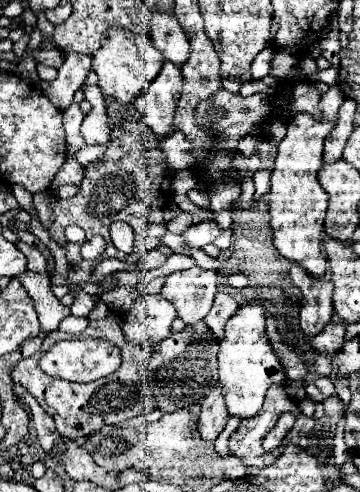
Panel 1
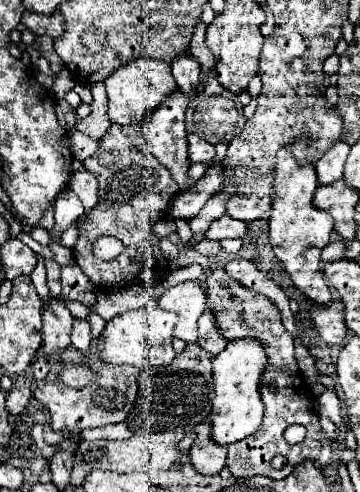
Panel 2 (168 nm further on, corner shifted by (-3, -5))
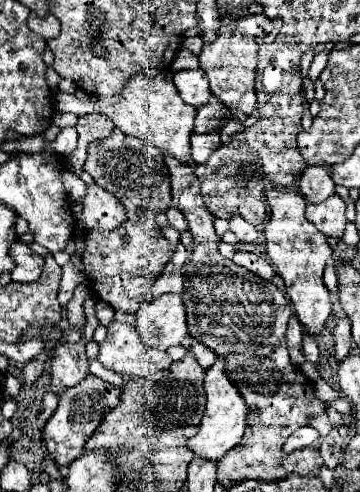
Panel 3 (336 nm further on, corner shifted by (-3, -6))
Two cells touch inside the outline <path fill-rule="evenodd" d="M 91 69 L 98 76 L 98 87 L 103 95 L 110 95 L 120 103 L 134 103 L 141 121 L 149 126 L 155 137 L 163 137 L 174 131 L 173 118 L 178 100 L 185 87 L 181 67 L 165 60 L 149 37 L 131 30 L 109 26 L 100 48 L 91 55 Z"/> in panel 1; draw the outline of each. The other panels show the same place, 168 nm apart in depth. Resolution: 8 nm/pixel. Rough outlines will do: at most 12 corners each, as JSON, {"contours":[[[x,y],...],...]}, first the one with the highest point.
{"contours":[[[109,26],[91,55],[103,95],[133,103],[165,58],[149,37]],[[165,60],[133,101],[155,137],[174,131],[185,87],[181,67]]]}

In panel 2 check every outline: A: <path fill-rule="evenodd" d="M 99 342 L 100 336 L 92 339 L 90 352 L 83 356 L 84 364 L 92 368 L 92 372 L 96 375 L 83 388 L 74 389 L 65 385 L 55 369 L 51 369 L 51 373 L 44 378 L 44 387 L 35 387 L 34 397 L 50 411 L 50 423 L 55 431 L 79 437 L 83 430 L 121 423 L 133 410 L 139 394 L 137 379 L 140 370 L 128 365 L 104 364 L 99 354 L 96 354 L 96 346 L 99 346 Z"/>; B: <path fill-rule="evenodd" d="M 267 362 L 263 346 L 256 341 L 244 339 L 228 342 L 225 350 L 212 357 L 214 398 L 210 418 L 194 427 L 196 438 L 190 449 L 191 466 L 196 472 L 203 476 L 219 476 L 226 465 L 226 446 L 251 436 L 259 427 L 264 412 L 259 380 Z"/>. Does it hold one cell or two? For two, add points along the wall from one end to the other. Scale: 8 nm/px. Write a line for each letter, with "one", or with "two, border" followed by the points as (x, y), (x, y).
A: one
B: two, border (209, 421), (209, 438), (214, 443), (225, 447)

